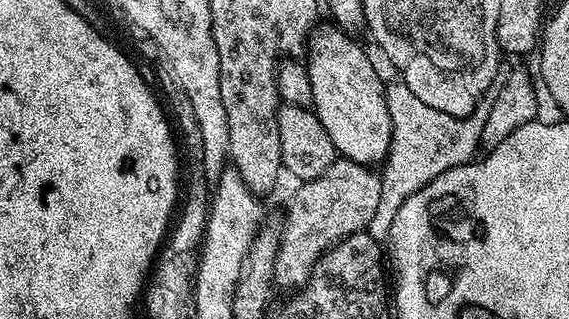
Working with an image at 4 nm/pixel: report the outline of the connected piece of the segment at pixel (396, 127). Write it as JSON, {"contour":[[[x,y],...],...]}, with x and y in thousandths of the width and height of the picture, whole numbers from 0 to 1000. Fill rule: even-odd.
{"contour":[[[879,226],[868,241],[844,326],[837,326],[833,348],[819,370],[787,364],[787,351],[766,351],[766,339],[752,339],[752,326],[745,326],[745,313],[736,313],[731,288],[717,276],[717,263],[703,251],[691,254],[677,260],[682,364],[689,376],[685,476],[668,533],[668,639],[661,649],[647,712],[650,737],[670,762],[684,749],[696,665],[703,665],[703,646],[710,639],[710,627],[717,627],[717,614],[759,577],[766,552],[803,520],[814,520],[842,480],[838,470],[847,458],[851,386],[858,376],[858,351],[865,351],[865,326],[872,313],[875,282],[886,276],[889,232]]]}

